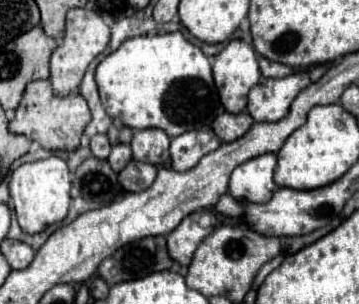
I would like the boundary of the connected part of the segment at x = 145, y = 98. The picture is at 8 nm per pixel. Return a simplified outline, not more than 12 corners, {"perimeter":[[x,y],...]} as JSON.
{"perimeter":[[179,31],[121,43],[95,71],[109,117],[169,137],[221,113]]}

